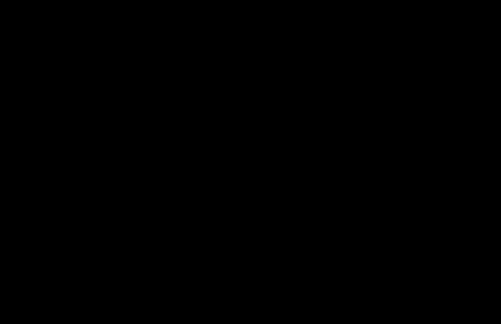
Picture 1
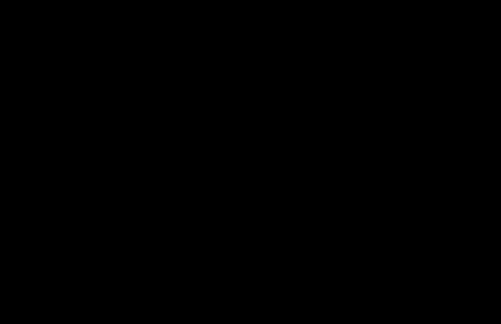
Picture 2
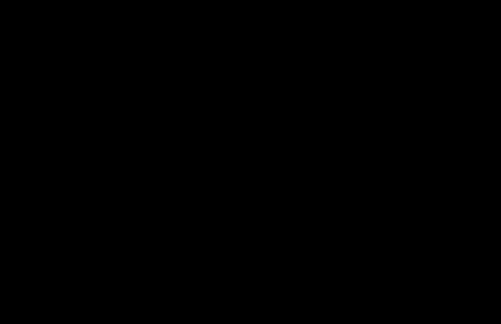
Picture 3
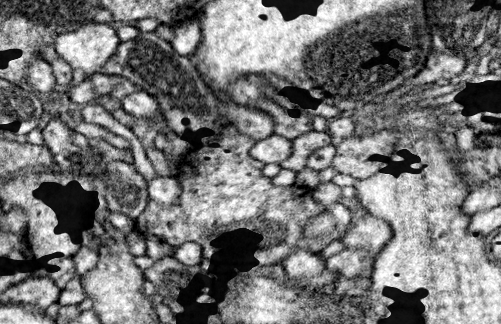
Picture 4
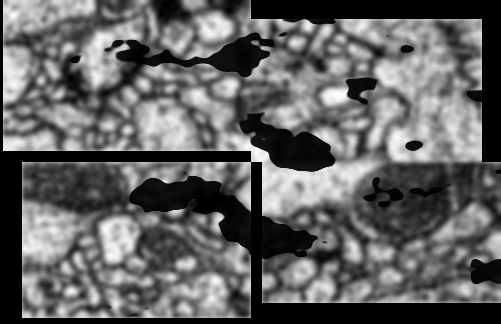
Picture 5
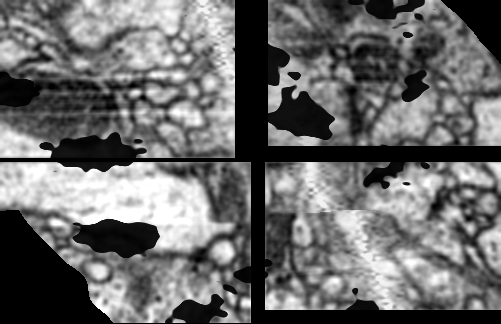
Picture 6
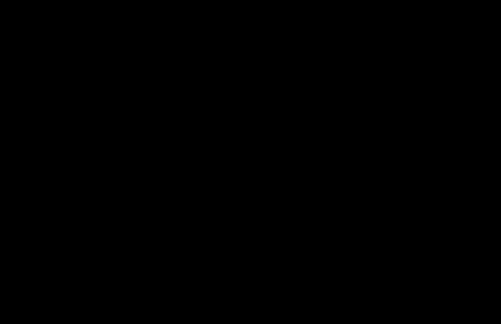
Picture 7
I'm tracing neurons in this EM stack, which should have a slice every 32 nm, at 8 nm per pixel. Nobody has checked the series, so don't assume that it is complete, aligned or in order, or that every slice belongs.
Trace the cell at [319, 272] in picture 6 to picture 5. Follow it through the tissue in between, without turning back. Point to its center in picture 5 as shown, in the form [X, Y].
[137, 264]

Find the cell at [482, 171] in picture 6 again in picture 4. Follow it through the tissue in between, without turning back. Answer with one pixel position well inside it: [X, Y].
[38, 294]

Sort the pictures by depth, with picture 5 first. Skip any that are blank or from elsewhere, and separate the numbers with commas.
5, 4, 6

